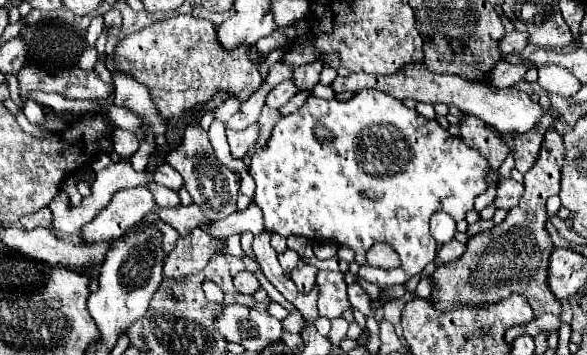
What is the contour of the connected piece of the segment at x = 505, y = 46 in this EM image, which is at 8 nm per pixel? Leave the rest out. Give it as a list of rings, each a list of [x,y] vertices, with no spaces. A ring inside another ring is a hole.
[[[525,32],[505,34],[503,40],[499,40],[499,52],[501,52],[501,54],[521,54],[523,48],[529,44],[527,38],[529,38],[529,36],[527,36]]]

